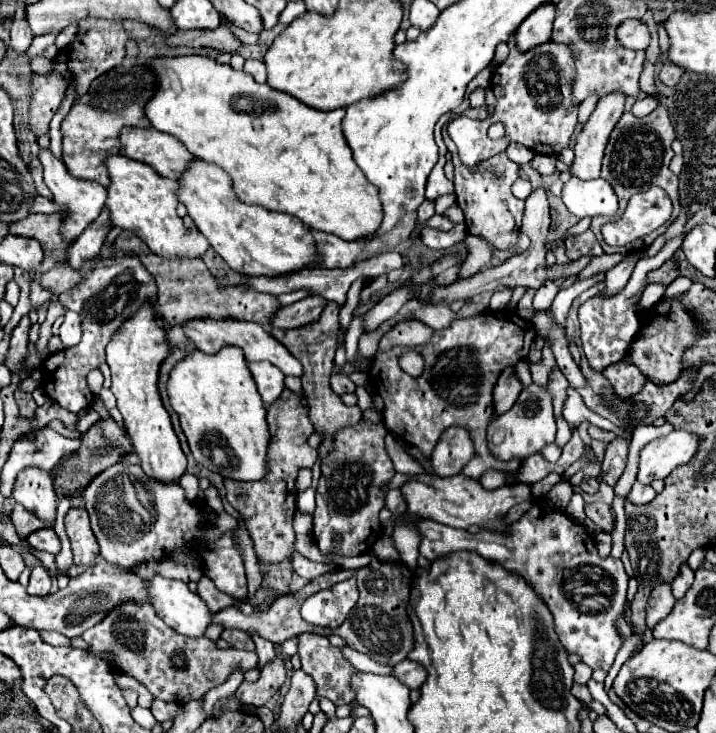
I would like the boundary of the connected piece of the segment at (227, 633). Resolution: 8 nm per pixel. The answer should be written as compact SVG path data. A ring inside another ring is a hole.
M224 629L221 637L223 637L233 649L249 649L249 651L255 649L255 645L253 645L253 641L251 641L251 635L249 635L249 633L243 633L243 631L239 631L239 629Z

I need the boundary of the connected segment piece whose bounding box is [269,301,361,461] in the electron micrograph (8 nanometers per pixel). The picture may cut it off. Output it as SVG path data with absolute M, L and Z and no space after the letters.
M329 301L319 317L319 321L315 323L309 323L305 327L299 327L299 329L275 329L271 327L269 333L281 341L287 351L303 365L303 393L305 393L305 399L309 403L309 419L315 427L317 433L321 433L321 445L319 445L319 461L323 461L331 447L333 447L333 441L335 441L335 433L341 429L341 427L351 427L355 423L359 423L361 419L361 409L357 405L353 407L347 407L341 403L341 399L331 391L329 387L329 377L331 377L331 371L333 371L333 357L335 357L335 351L337 351L337 335L339 335L339 305L335 301Z

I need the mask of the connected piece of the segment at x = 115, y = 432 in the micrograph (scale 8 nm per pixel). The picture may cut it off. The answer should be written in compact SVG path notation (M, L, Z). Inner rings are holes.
M111 417L109 419L101 419L87 433L83 433L81 447L71 457L71 463L67 463L67 467L63 469L63 475L59 475L59 479L55 479L55 491L57 491L57 495L59 497L63 497L63 495L81 495L83 487L87 487L87 483L99 471L107 469L109 465L119 463L121 457L125 453L129 453L129 451L133 451L133 447L131 447L131 441L125 437L125 431Z

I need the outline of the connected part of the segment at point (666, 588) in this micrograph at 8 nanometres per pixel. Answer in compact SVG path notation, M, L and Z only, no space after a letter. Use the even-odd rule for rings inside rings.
M661 581L657 587L651 591L649 603L647 603L647 627L653 629L673 607L675 597L671 593L671 583Z

